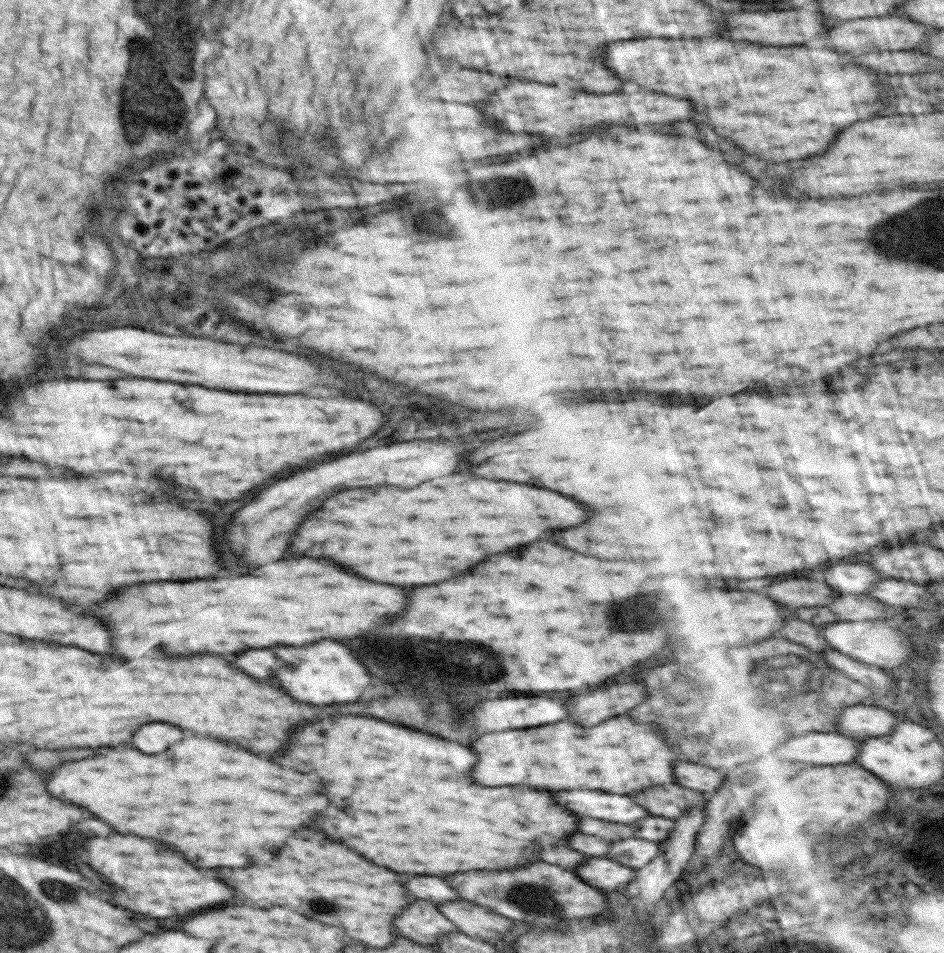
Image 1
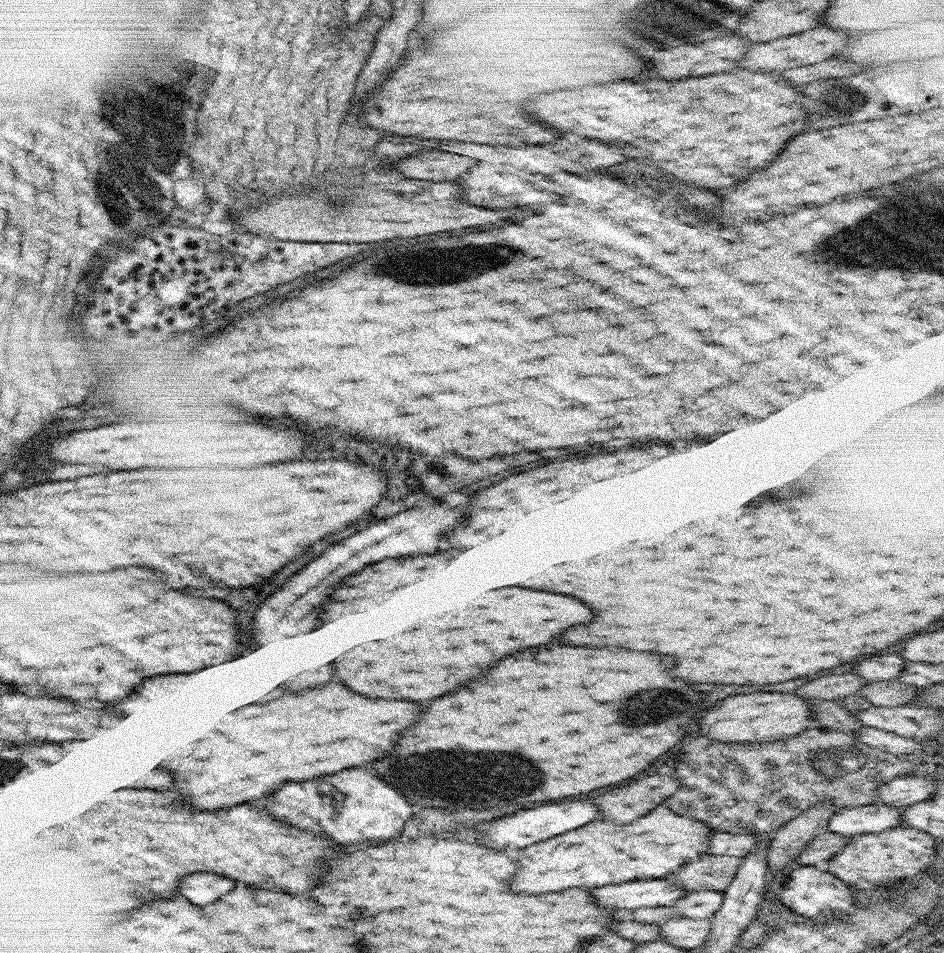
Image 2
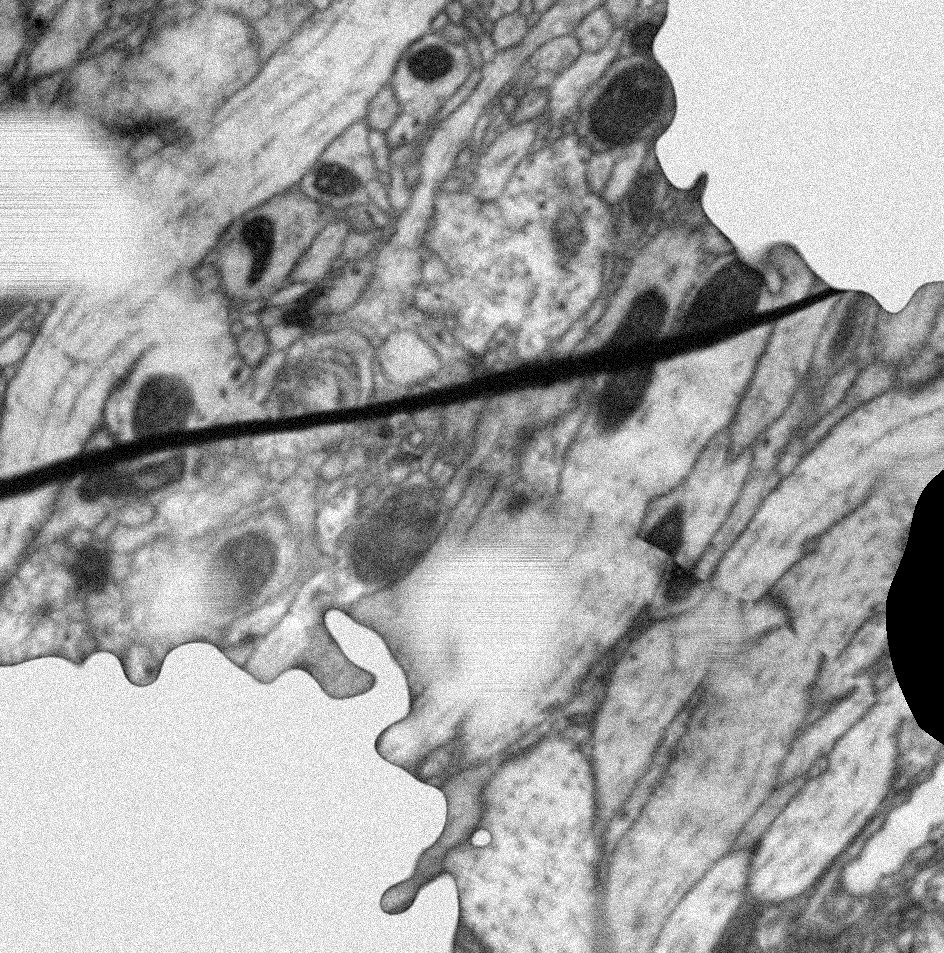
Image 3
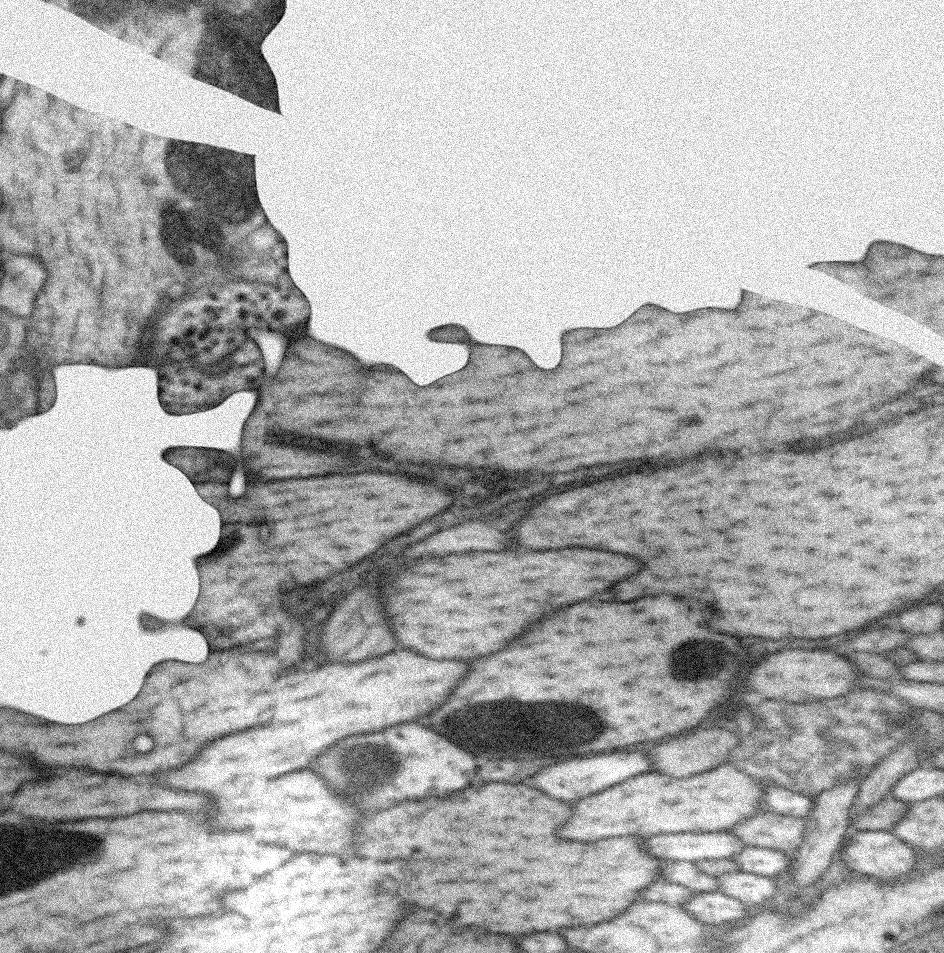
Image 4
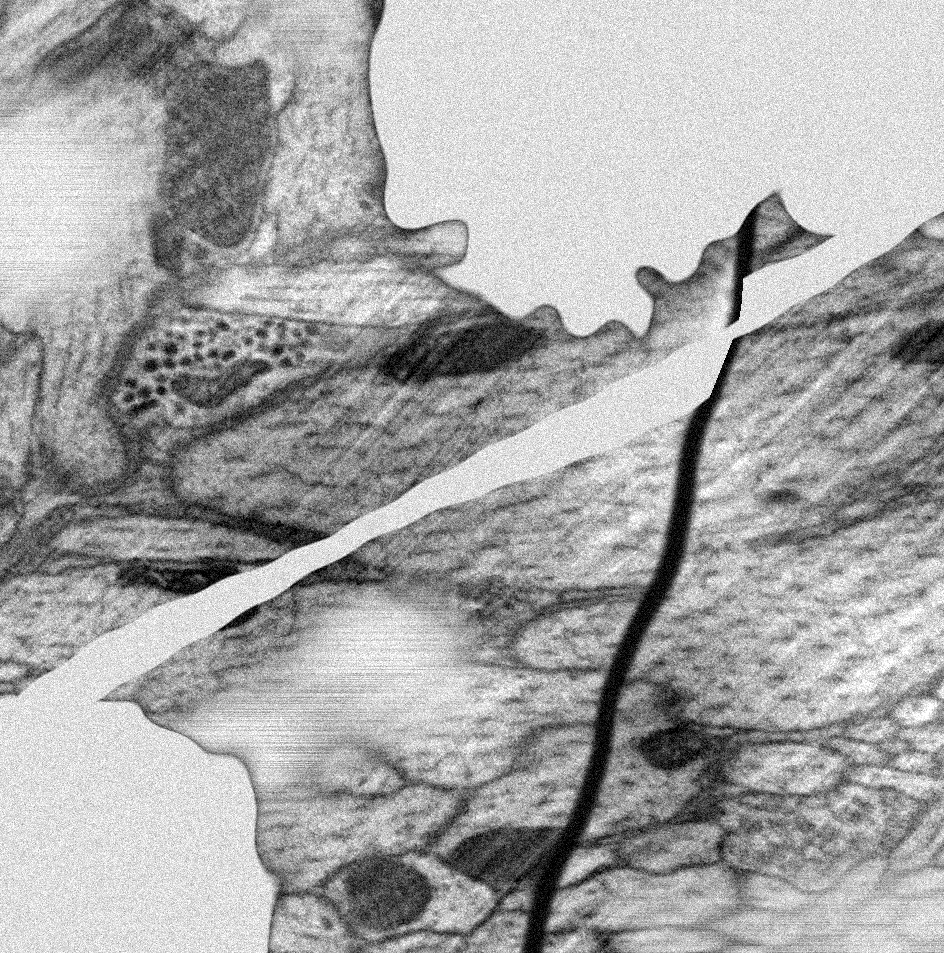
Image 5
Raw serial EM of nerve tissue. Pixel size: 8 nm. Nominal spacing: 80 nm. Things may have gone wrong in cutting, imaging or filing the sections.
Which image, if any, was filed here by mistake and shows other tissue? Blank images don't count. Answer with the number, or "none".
3

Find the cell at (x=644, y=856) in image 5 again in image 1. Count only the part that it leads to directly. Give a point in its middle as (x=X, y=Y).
(x=591, y=709)

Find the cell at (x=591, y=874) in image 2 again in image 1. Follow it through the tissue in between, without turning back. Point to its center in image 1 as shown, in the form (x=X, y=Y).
(x=620, y=756)

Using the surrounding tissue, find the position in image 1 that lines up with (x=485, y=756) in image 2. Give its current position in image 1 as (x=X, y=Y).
(x=444, y=644)

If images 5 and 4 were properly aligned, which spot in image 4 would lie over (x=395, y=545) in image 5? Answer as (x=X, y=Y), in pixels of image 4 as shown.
(x=385, y=442)

